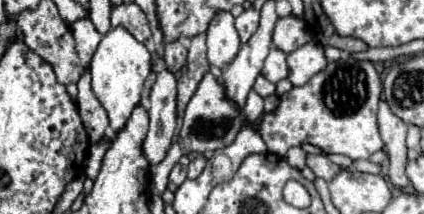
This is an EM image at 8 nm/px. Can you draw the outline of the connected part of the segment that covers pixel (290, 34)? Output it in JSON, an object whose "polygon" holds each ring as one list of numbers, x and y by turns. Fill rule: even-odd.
{"polygon":[[282,17,276,21,274,33,272,33,272,41,274,47,280,49,282,53,292,53,294,49,302,47,306,41,310,41,310,31,306,27,306,23,298,17]]}

